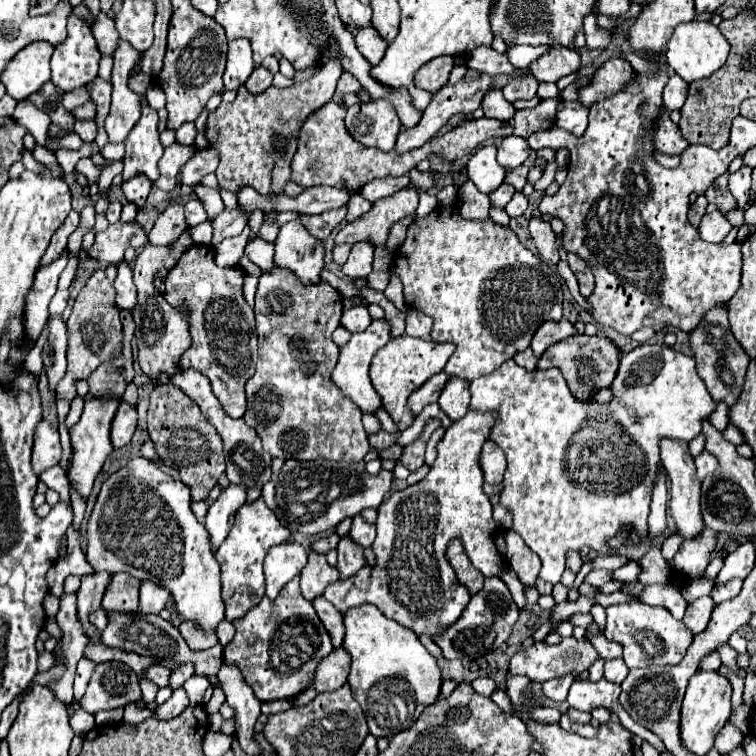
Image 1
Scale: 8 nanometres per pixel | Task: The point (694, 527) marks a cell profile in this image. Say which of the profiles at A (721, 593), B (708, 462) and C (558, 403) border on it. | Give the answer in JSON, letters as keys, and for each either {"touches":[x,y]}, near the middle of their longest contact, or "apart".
{"A":"apart","B":{"touches":[695,470]},"C":{"touches":[660,447]}}

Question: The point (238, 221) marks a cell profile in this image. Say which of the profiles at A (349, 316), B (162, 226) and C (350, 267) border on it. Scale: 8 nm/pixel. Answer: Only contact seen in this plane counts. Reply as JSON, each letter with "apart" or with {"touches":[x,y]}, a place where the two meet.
{"A":"apart","B":"apart","C":"apart"}

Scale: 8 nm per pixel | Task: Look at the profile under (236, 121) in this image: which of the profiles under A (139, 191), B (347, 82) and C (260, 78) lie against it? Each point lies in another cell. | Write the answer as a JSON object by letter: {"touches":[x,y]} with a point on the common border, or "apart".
{"A":"apart","B":{"touches":[336,86]},"C":{"touches":[256,93]}}

